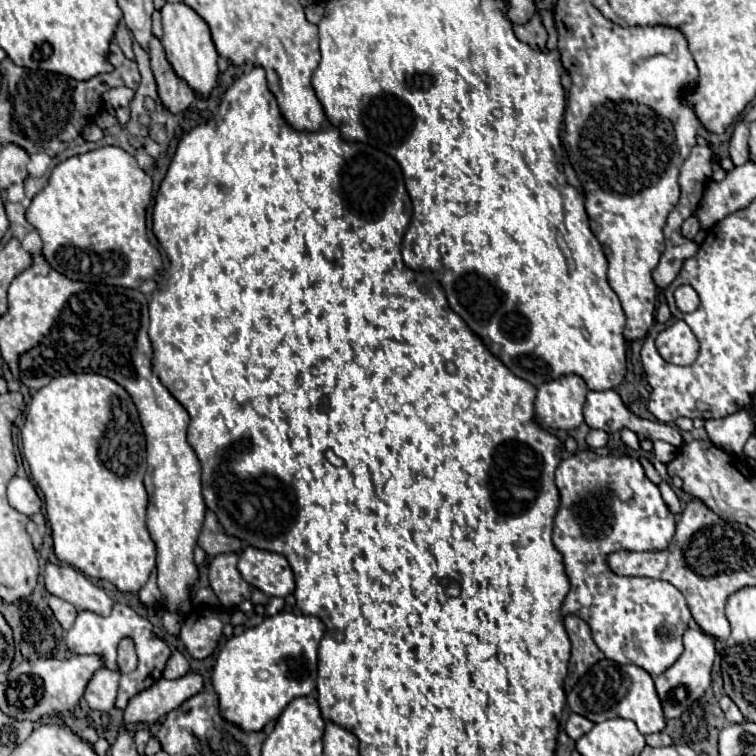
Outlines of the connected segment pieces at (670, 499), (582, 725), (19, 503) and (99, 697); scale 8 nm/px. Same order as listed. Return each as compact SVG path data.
M662 481L659 484L659 489L662 498L664 499L664 502L668 506L669 510L673 514L680 514L682 512L680 500L669 483Z
M570 713L570 717L568 717L564 729L566 729L568 737L572 737L572 739L580 739L580 737L582 737L584 733L588 733L592 727L594 727L594 723L588 721L586 717L576 715L576 713Z
M14 477L8 483L8 501L16 511L20 511L20 513L24 513L28 517L42 511L42 501L40 501L34 485L26 477L24 479Z
M106 667L98 669L86 687L86 703L96 711L112 711L118 695L118 681L120 673L114 673Z

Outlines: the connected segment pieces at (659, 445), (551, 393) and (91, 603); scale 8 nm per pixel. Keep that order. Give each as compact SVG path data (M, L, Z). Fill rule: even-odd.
M654 441L653 442L653 453L657 460L663 464L668 464L678 452L677 448L670 445L665 441Z
M564 375L544 383L534 403L538 423L546 429L576 429L584 421L582 405L586 393L588 387L578 375Z
M48 561L44 569L44 585L52 595L72 603L80 611L108 615L114 603L104 589L96 587L84 573L66 563Z

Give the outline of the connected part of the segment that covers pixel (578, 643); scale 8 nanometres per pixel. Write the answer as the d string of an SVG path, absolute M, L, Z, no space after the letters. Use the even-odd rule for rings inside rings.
M566 615L564 625L568 631L568 637L572 641L572 657L568 665L568 677L566 677L566 689L570 691L576 681L600 659L604 659L604 653L596 647L592 641L590 627L576 615Z

